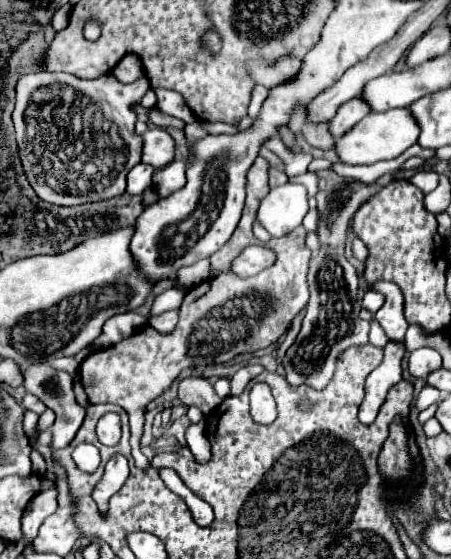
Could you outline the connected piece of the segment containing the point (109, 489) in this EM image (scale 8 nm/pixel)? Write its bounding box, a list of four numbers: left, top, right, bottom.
[92,455,130,515]

